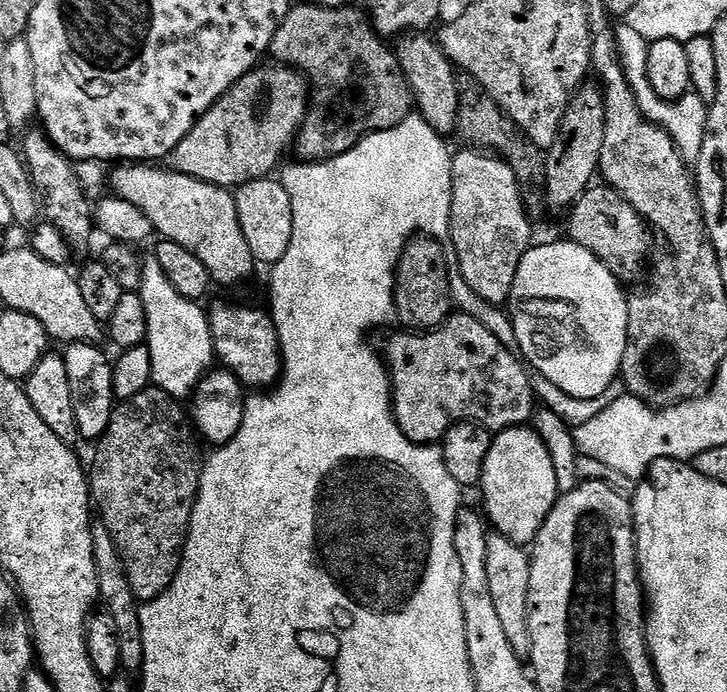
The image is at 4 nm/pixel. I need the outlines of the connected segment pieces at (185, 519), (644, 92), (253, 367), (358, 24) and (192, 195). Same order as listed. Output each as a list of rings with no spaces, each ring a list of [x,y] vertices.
[[[149,386],[142,394],[113,407],[110,426],[106,426],[103,436],[95,445],[96,457],[92,460],[92,468],[90,464],[90,491],[94,508],[99,523],[106,526],[110,538],[114,538],[114,546],[118,546],[126,578],[130,578],[130,590],[134,590],[137,601],[158,598],[170,582],[174,582],[174,574],[178,574],[194,502],[200,489],[200,472],[204,469],[199,443],[201,441],[185,405],[162,389]]]
[[[627,22],[617,23],[614,35],[618,42],[620,65],[626,74],[626,82],[632,93],[636,95],[636,101],[642,114],[647,120],[654,122],[662,130],[666,130],[666,134],[670,134],[670,138],[685,161],[695,162],[702,154],[702,142],[706,138],[708,105],[701,96],[695,94],[683,96],[680,100],[663,100],[661,96],[654,94],[654,86],[650,86],[650,78],[646,70],[650,42],[646,38],[642,38],[642,34],[637,34]]]
[[[216,304],[207,309],[208,321],[210,322],[210,334],[214,342],[216,360],[227,371],[232,372],[239,378],[240,383],[248,390],[268,390],[281,379],[282,357],[280,354],[280,335],[276,324],[267,311],[260,308],[247,308],[244,304]]]
[[[314,2],[297,3],[286,14],[282,26],[278,26],[278,34],[274,34],[271,55],[310,81],[310,107],[294,145],[297,161],[319,164],[321,160],[333,160],[358,146],[358,142],[370,134],[397,128],[405,118],[413,115],[414,97],[410,82],[406,74],[402,74],[402,66],[398,66],[395,51],[384,44],[387,43],[372,27],[369,13],[359,12],[351,6],[327,8]]]
[[[144,162],[117,168],[120,169],[112,176],[111,191],[142,210],[163,239],[186,246],[210,270],[217,285],[240,284],[251,278],[258,262],[246,243],[246,234],[242,234],[236,198],[229,189]]]

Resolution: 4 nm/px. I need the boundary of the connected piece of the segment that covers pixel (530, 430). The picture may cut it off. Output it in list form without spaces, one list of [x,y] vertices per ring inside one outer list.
[[[535,427],[506,428],[493,435],[478,488],[484,491],[482,512],[487,523],[510,538],[510,542],[521,546],[531,545],[550,510],[556,505],[559,493],[550,451]]]

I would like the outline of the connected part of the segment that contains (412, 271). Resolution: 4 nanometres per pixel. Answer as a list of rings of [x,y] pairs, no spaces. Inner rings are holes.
[[[423,234],[409,240],[396,267],[396,320],[404,323],[405,329],[421,334],[440,327],[454,312],[451,275],[445,245]]]

